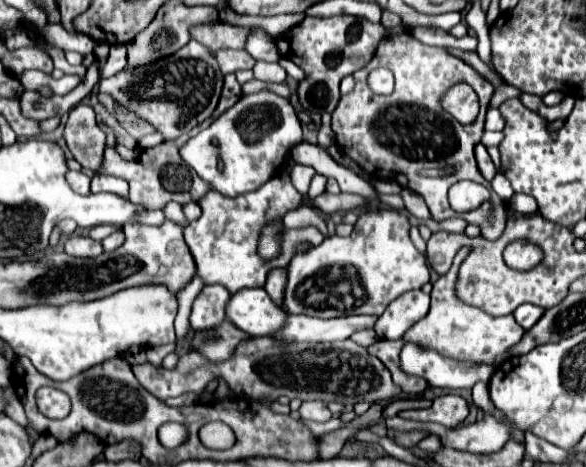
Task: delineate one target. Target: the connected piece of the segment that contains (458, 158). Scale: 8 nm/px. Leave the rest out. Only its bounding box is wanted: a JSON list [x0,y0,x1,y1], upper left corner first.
[331,32,507,240]

